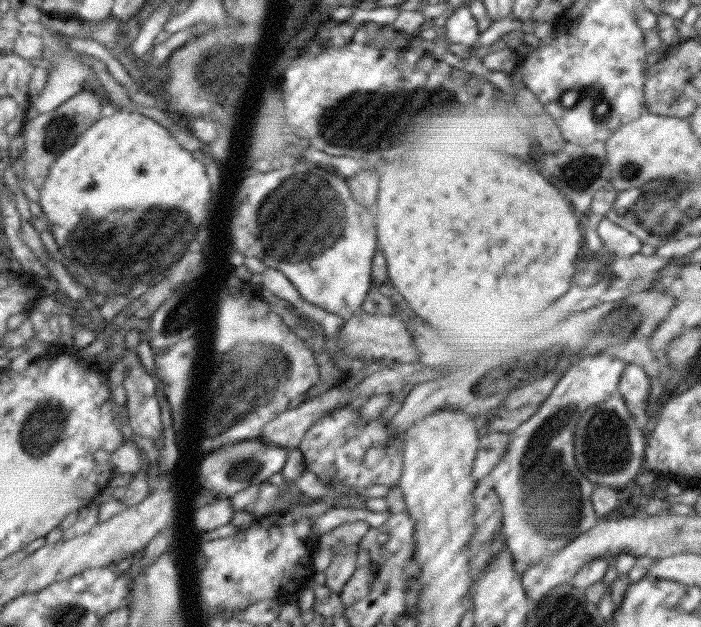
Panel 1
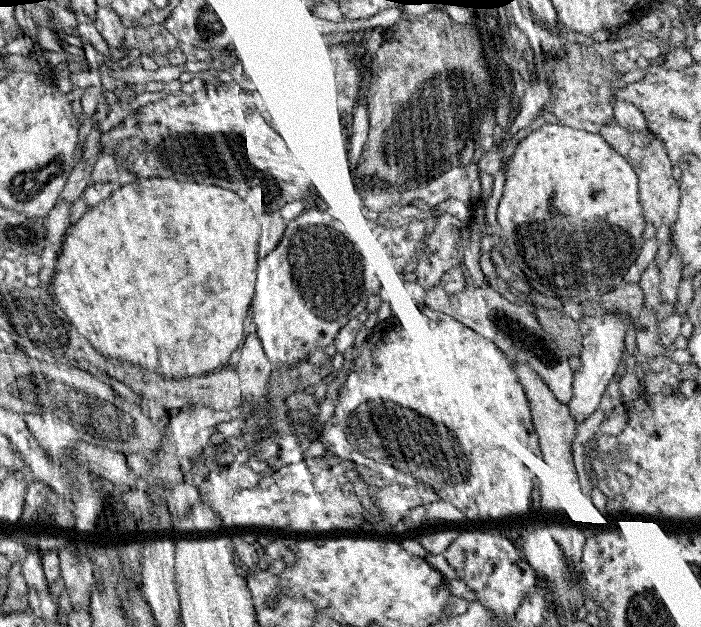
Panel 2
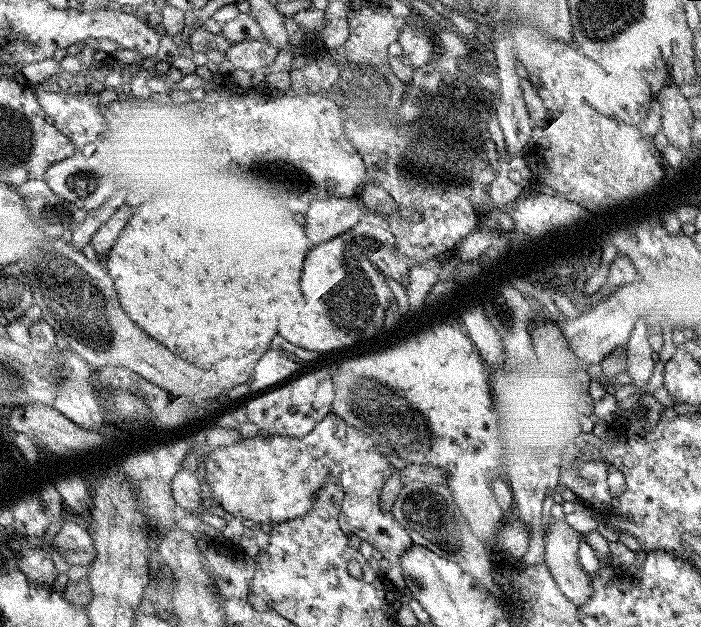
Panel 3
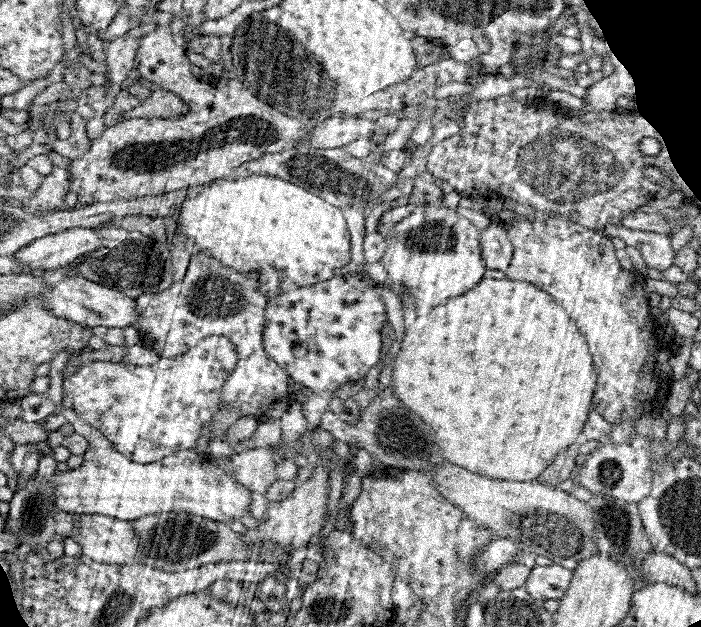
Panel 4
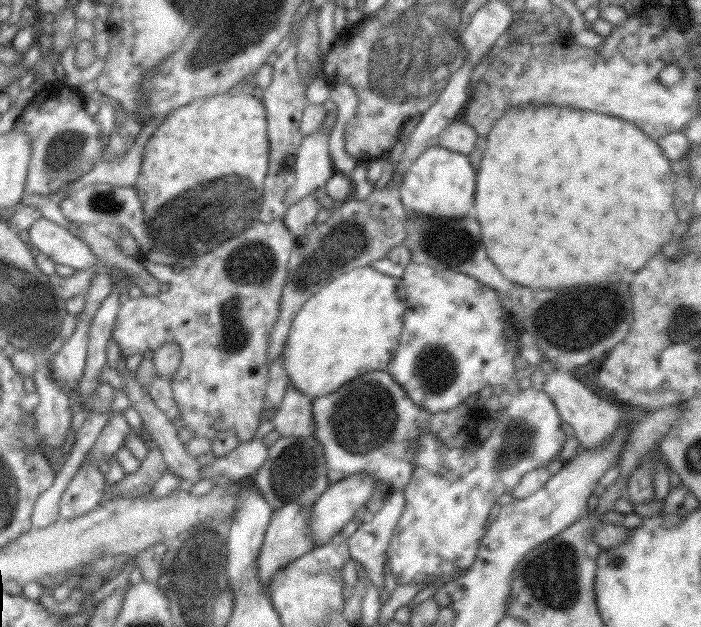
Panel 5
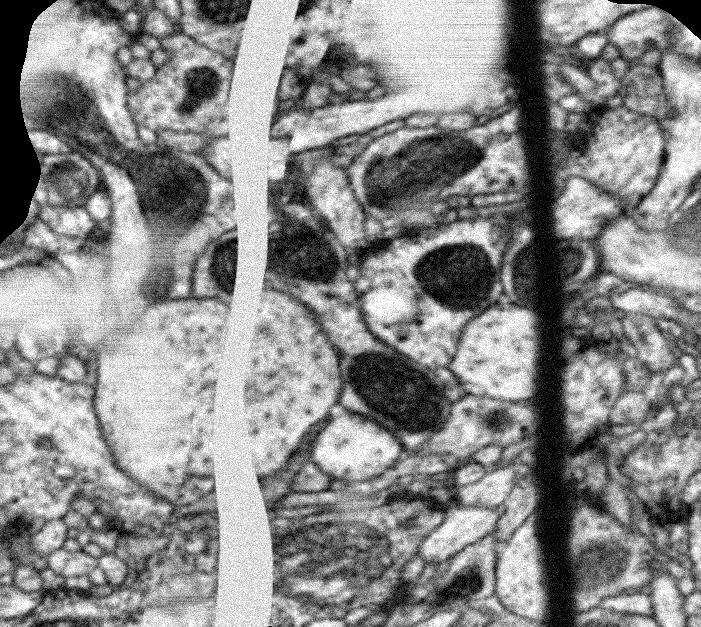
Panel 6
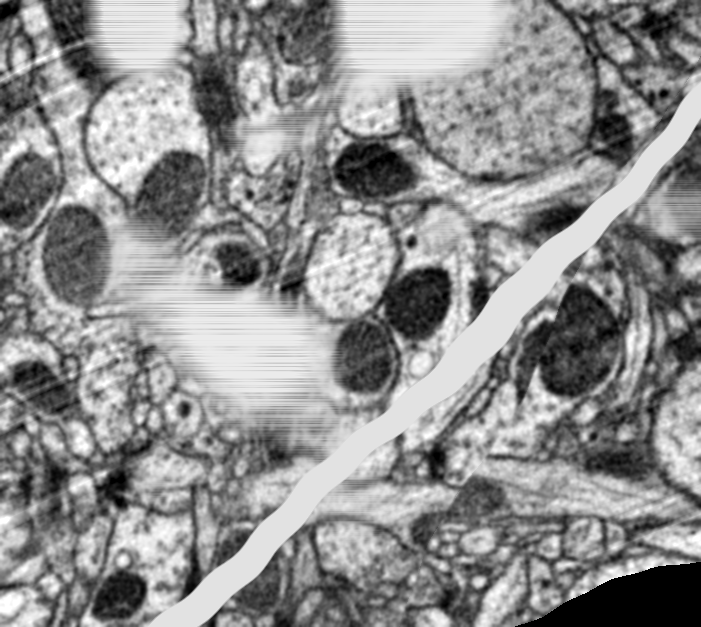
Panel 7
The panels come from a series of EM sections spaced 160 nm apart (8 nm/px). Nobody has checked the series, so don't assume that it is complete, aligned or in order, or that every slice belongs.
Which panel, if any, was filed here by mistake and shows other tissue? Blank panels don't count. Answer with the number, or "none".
none

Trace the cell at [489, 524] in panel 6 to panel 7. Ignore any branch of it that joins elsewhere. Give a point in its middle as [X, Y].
[263, 112]

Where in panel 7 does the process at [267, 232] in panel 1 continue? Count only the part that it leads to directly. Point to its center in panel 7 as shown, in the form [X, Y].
[370, 107]

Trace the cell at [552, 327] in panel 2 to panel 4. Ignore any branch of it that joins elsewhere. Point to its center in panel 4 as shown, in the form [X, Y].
[161, 104]

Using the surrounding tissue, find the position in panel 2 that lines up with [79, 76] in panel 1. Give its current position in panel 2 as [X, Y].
[597, 80]

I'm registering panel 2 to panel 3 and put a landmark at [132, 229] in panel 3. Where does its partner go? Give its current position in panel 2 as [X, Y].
[72, 239]

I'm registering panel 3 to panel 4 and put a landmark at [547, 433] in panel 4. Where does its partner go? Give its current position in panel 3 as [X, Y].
[140, 235]

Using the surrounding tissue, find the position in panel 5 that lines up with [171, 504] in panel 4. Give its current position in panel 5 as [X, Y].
[529, 555]

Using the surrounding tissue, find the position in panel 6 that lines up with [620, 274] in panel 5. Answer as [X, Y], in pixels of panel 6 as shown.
[199, 292]

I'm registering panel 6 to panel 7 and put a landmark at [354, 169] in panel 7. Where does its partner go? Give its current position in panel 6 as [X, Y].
[427, 423]

